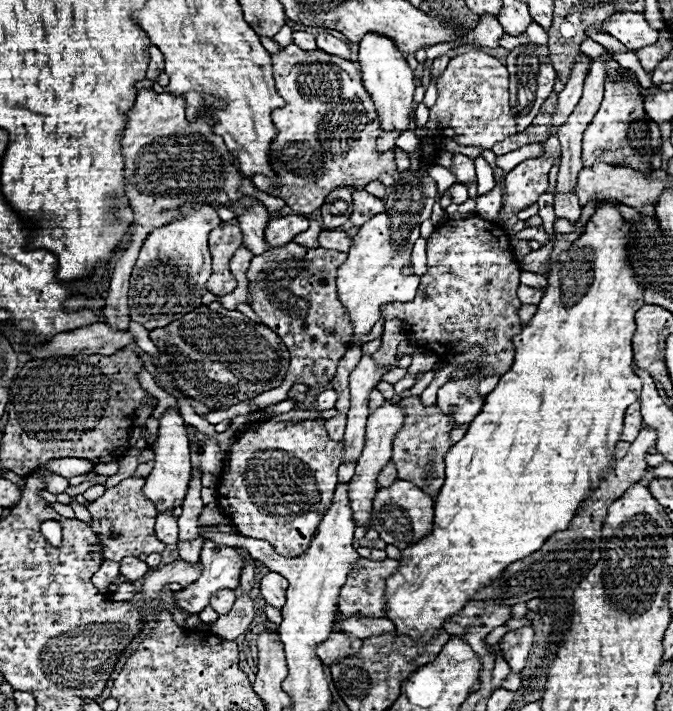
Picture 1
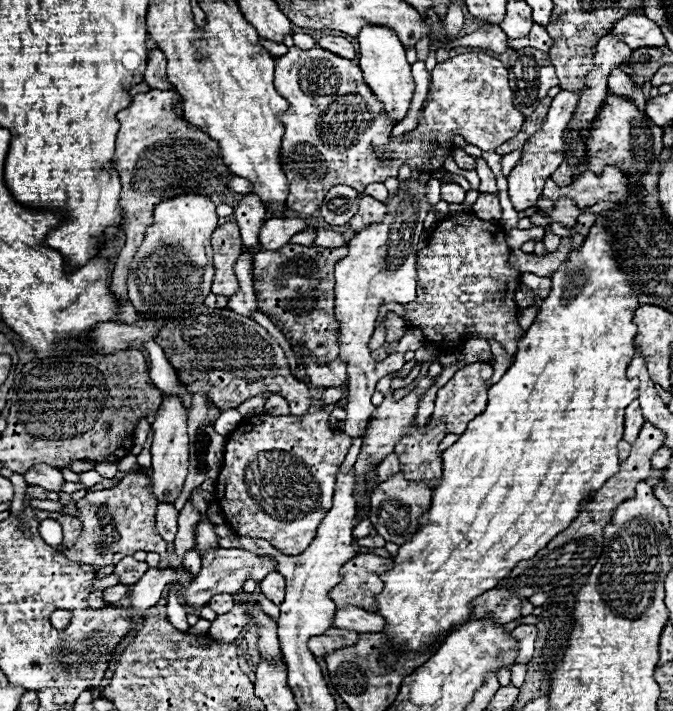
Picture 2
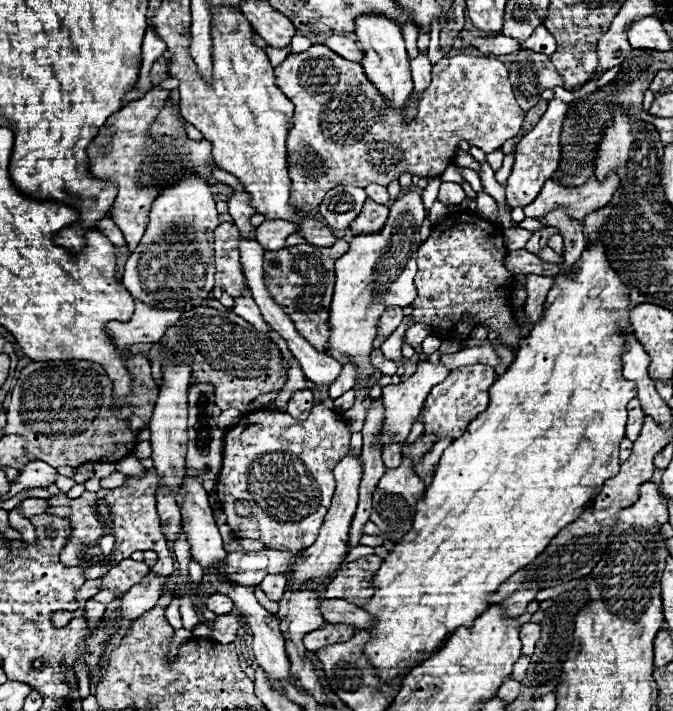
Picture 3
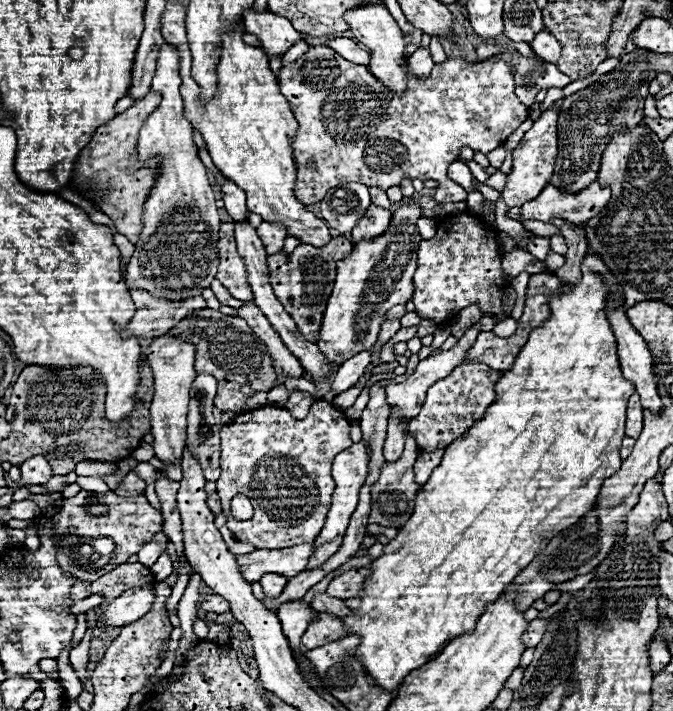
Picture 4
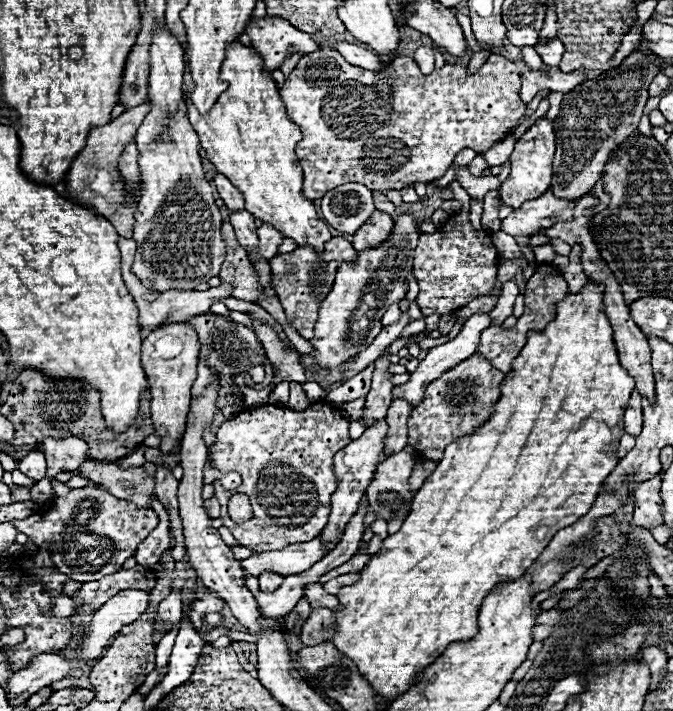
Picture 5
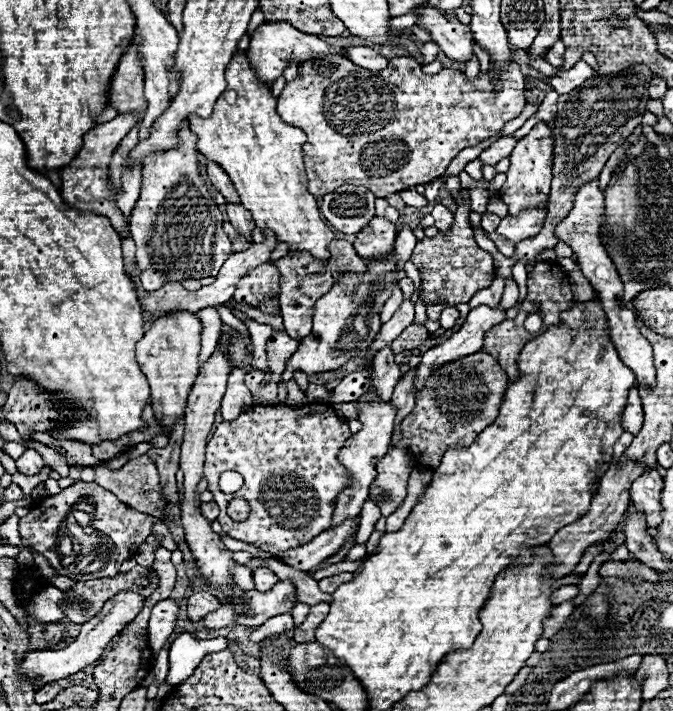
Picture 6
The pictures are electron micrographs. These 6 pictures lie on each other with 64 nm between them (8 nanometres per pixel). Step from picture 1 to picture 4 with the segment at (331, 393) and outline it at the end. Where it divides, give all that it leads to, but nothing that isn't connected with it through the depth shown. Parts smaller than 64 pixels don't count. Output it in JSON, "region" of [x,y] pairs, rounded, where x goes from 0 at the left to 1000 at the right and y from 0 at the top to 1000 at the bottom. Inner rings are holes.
{"region":[[[553,492],[535,495],[532,501],[514,506],[514,509],[502,518],[499,532],[496,532],[496,540],[493,540],[493,554],[496,554],[496,557],[502,557],[505,551],[523,546],[523,543],[532,537],[532,532],[541,526],[544,515],[550,512],[550,498],[553,498]]]}

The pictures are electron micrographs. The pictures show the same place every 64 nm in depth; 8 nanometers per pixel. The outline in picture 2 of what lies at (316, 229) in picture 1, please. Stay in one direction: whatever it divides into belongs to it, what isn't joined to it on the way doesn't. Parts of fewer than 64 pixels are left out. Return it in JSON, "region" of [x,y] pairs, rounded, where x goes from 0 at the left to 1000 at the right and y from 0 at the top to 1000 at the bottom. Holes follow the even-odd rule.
{"region":[[[461,318],[455,326],[443,329],[434,335],[434,343],[449,343],[449,346],[467,346],[467,329],[470,329],[470,318]]]}

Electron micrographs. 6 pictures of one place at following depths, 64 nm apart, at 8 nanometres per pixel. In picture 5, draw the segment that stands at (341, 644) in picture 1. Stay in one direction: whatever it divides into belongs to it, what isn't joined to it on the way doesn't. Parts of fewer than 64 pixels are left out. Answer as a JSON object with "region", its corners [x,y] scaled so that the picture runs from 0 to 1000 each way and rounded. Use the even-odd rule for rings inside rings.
{"region":[[[473,855],[464,858],[458,872],[449,880],[446,889],[446,903],[452,909],[470,909],[478,903],[487,903],[490,897],[496,897],[496,861],[487,855]]]}

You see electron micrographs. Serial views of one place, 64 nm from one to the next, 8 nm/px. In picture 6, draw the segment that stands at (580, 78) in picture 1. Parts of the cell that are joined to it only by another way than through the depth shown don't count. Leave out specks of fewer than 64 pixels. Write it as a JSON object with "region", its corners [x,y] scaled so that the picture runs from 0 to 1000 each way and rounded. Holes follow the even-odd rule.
{"region":[[[799,172],[788,188],[770,197],[758,217],[758,239],[752,242],[752,256],[740,267],[740,278],[755,287],[758,301],[776,298],[776,293],[799,290],[814,281],[817,253],[820,253],[820,186],[811,172]]]}

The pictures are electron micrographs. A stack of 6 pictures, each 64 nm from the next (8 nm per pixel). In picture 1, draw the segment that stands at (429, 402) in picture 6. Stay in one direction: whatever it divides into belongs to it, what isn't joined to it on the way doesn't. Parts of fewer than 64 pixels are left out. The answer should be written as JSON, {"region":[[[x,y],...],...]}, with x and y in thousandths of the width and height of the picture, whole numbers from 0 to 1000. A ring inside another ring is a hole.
{"region":[[[692,532],[681,537],[663,537],[651,549],[651,574],[675,588],[678,599],[695,596],[713,579],[719,563],[707,554],[713,532]]]}

